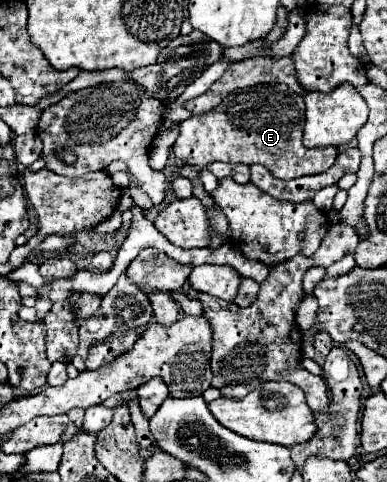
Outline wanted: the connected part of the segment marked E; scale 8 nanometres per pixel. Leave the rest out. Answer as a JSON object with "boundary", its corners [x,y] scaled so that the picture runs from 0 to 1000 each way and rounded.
{"boundary":[[[664,176],[638,189],[587,197],[566,222],[540,234],[488,243],[463,259],[463,284],[447,317],[478,342],[530,346],[550,334],[576,338],[674,338],[716,371],[762,371],[845,355],[871,330],[871,305],[793,309],[778,297],[788,255],[783,201],[742,176]]]}

